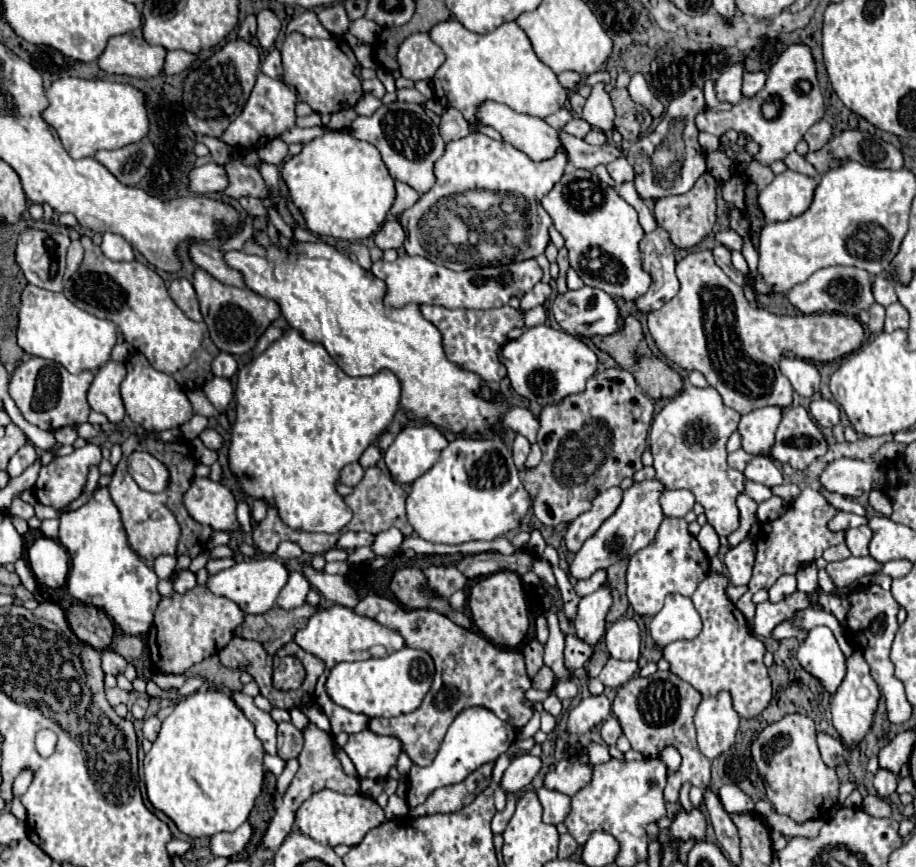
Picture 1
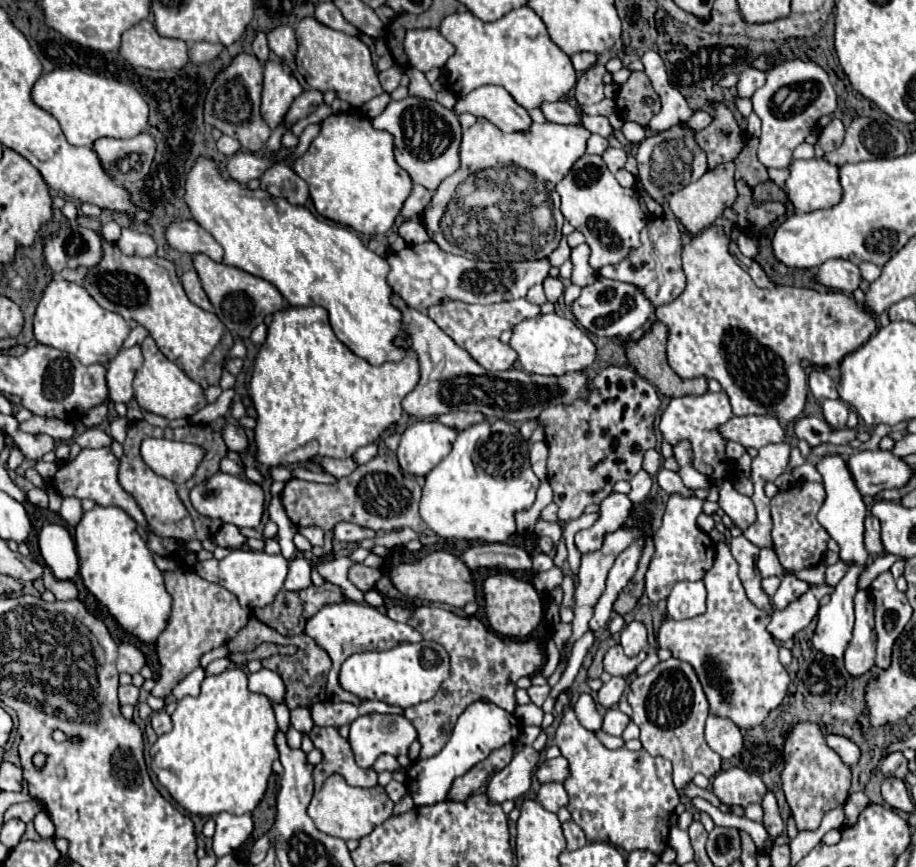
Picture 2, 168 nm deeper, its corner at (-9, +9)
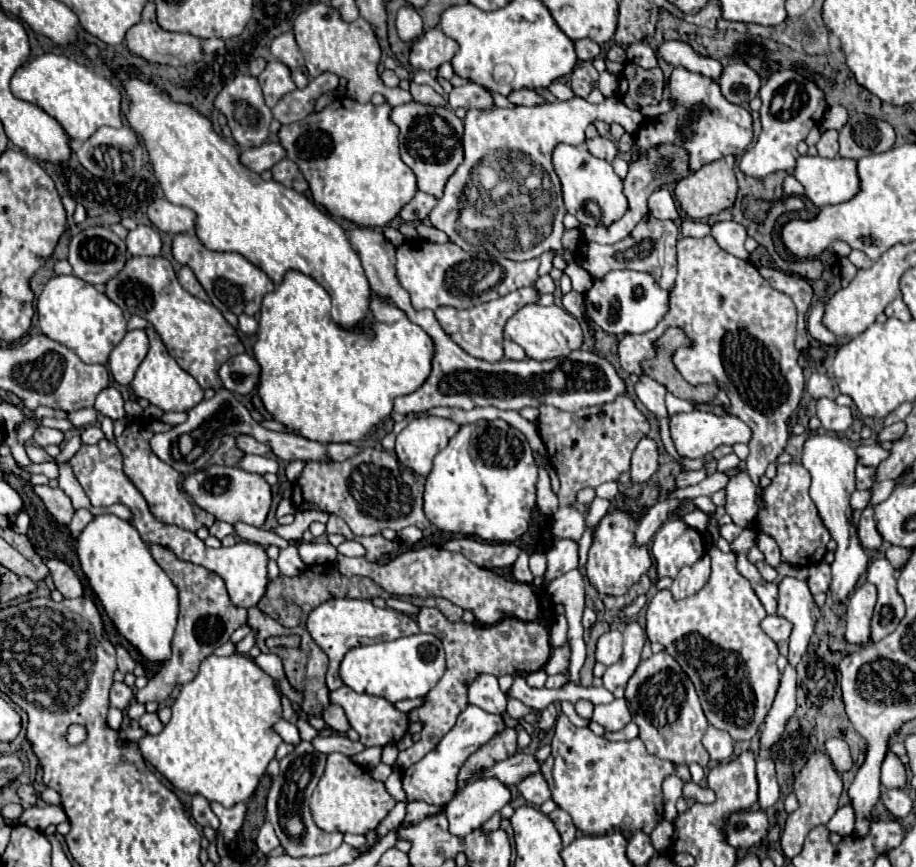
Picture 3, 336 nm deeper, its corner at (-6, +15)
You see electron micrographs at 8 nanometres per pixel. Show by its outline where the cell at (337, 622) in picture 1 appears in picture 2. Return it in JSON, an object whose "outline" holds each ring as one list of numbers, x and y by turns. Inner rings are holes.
{"outline":[[343,601,343,603,335,603,335,605,325,605,317,615,313,615,307,621,305,633,309,637,315,639,315,643,319,647,323,647,327,651,327,655,333,661,333,667,329,671,329,679,327,679,327,697,331,701,345,701,345,703,353,703,359,705,361,699,355,697,353,693,347,693,339,681,337,681,337,673,341,663,353,655,364,651,388,650,400,643,419,643,421,641,421,633,405,623,397,623,393,619,389,619,385,613,381,613,379,609,371,607,371,605,359,605,353,601]]}

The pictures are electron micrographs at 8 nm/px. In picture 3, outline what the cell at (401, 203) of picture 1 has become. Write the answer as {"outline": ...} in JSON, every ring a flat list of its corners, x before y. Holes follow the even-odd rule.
{"outline":[[416,191,414,199,402,207,400,217,402,217,404,221,424,221,434,205,436,205,436,197,434,197,434,195]]}

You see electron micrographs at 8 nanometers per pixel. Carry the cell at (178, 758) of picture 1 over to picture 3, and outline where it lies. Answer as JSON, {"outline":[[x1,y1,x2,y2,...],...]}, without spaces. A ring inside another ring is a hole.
{"outline":[[210,655,202,661,200,673,188,685,182,685,180,695,172,705,172,719,162,733,146,735,138,741,138,747,144,759,150,761,176,789,232,807,236,803,246,803,252,797,270,759,274,759,282,739,272,731,272,725,280,717,282,705,272,677,258,669,248,655]]}

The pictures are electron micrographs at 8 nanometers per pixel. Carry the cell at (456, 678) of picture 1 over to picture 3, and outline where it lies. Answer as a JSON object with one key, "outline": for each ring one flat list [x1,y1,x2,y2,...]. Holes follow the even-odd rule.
{"outline":[[422,607,420,613,416,615,416,621,422,633,432,633,438,639,442,639,448,669,444,677,438,681,438,685,430,689,430,693,424,697,424,703,408,711,408,721,422,723,422,731,420,731,420,741,416,741,410,749,400,751,394,767,396,771,408,769,416,761,420,761,454,727,456,717,468,705,468,687,474,683,478,675,490,673,494,677,502,677,506,673,532,673,542,669,550,657,550,633,546,627,542,627,536,621,526,623,506,617,506,621,500,621,498,625,490,625,490,627,474,625,466,621,452,623,436,607]]}

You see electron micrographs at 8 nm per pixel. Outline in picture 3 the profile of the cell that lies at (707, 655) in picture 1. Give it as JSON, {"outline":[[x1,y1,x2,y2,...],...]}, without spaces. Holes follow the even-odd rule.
{"outline":[[710,545,708,555,712,559,712,575,694,597,674,601,670,597,670,591,658,591,654,595,654,599,648,603,646,635,650,641,662,643,664,649,686,671,686,675,696,687,708,723,722,731,728,731,736,741,748,741,756,735,778,691,780,681,780,671,776,667,778,647,760,629,760,621,766,617,764,605,758,601,750,583,736,571,734,553,722,553,718,545]]}

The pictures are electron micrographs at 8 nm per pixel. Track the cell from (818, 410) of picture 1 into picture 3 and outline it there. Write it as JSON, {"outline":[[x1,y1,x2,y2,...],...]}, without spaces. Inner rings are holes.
{"outline":[[818,399,818,419,822,421,822,427,826,431,834,431,834,433,842,433,844,429,850,427,852,423,852,413,848,407,840,407,836,401,832,399]]}

